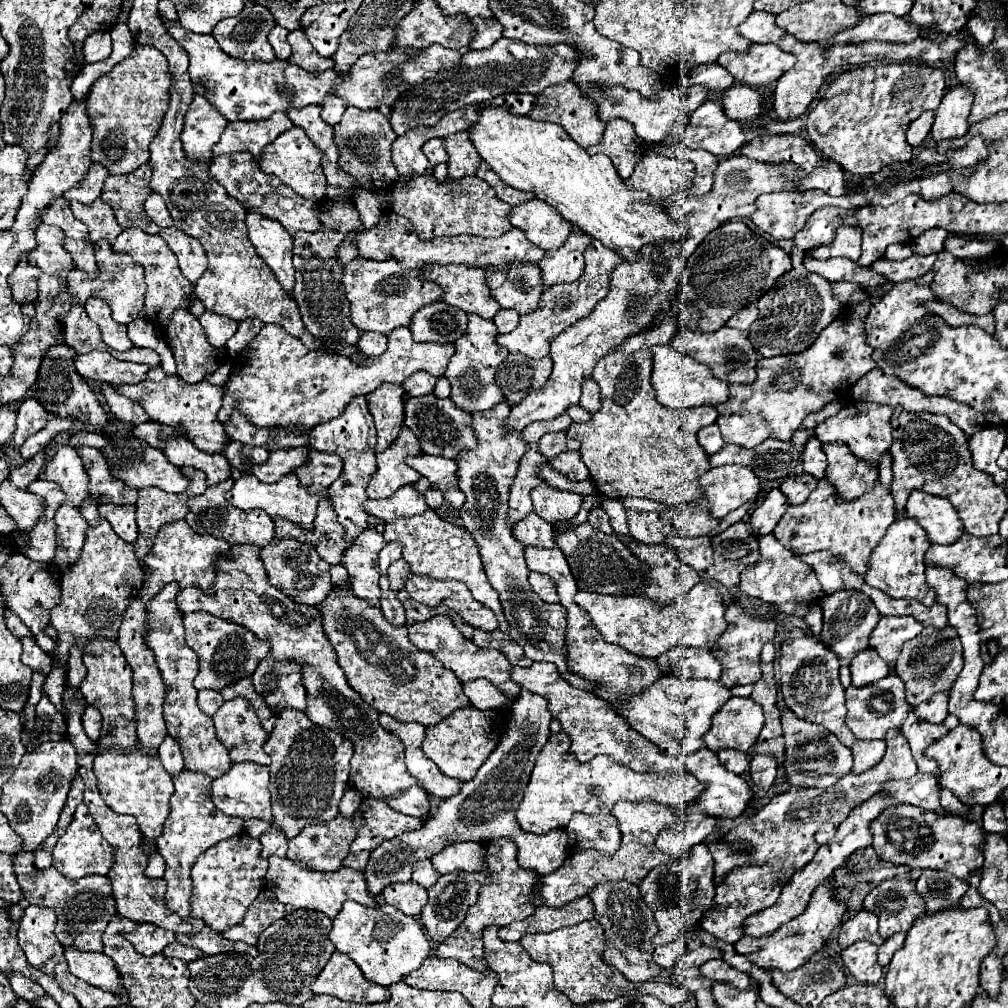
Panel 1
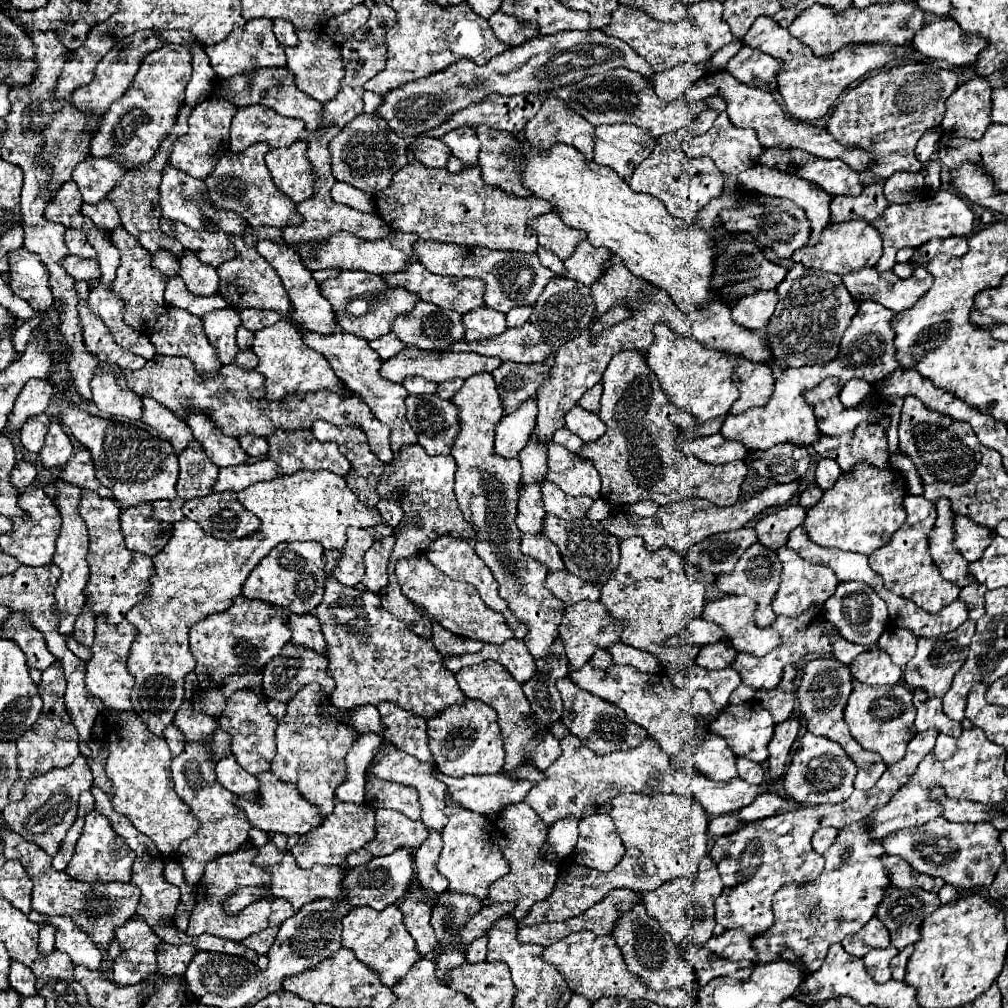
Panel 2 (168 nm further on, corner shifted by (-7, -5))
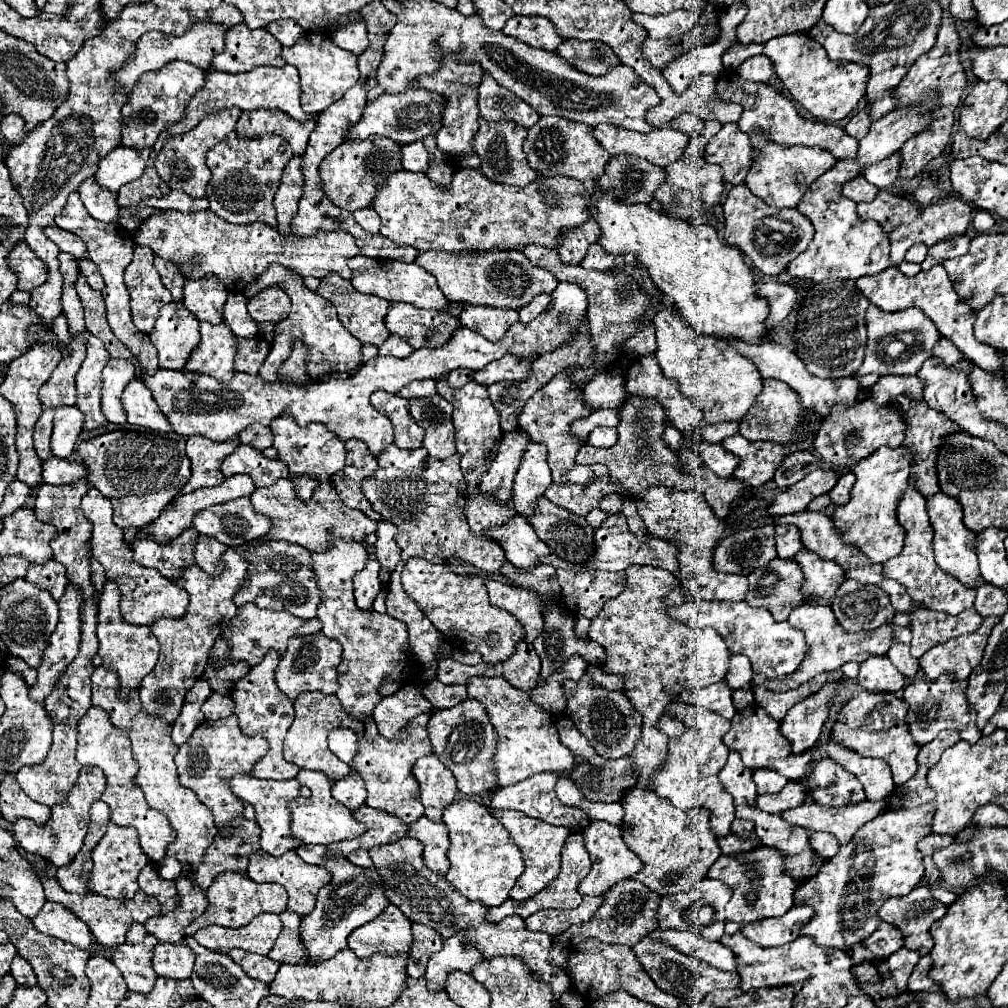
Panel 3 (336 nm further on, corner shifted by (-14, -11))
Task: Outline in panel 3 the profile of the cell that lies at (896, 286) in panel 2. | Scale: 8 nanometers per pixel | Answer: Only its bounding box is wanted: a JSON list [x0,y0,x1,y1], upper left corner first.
[856,267,1002,373]

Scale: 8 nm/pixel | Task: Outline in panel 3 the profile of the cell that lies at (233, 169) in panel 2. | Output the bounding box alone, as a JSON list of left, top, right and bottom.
[206,131,294,227]

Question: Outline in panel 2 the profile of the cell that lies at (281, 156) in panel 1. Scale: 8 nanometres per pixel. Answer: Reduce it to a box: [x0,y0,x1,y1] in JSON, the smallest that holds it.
[265,141,315,201]

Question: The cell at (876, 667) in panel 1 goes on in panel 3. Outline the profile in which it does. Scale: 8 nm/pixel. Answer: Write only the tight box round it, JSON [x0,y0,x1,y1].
[858,655,906,693]

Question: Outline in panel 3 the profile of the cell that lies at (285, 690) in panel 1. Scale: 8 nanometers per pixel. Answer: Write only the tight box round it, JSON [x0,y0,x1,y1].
[276,633,342,701]

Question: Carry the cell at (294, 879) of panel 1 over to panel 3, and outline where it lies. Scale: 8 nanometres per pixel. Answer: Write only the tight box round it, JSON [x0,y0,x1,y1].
[248,849,330,915]

